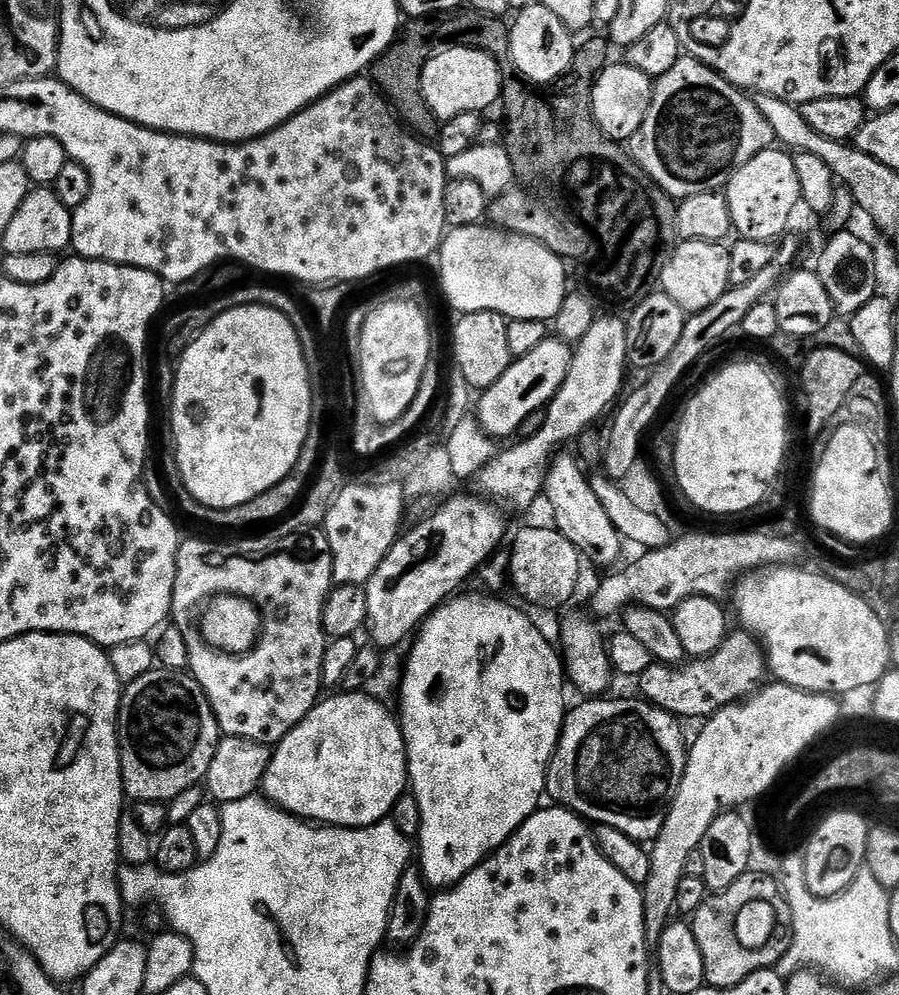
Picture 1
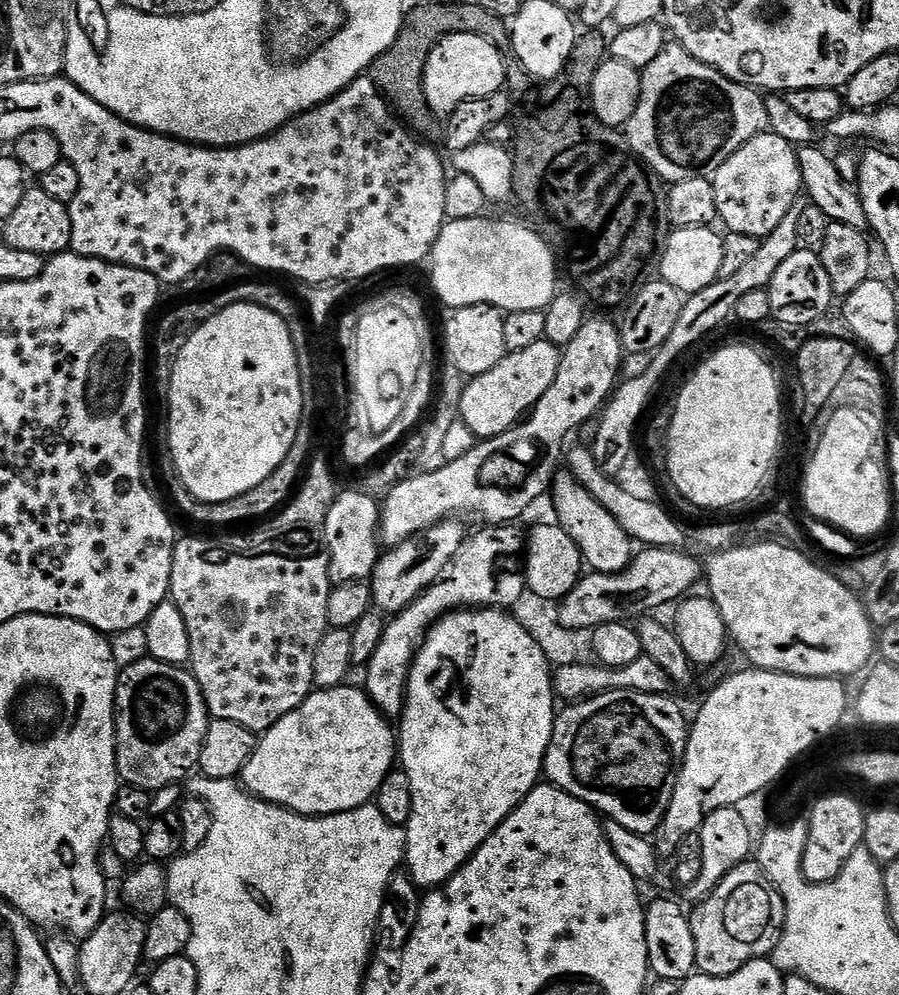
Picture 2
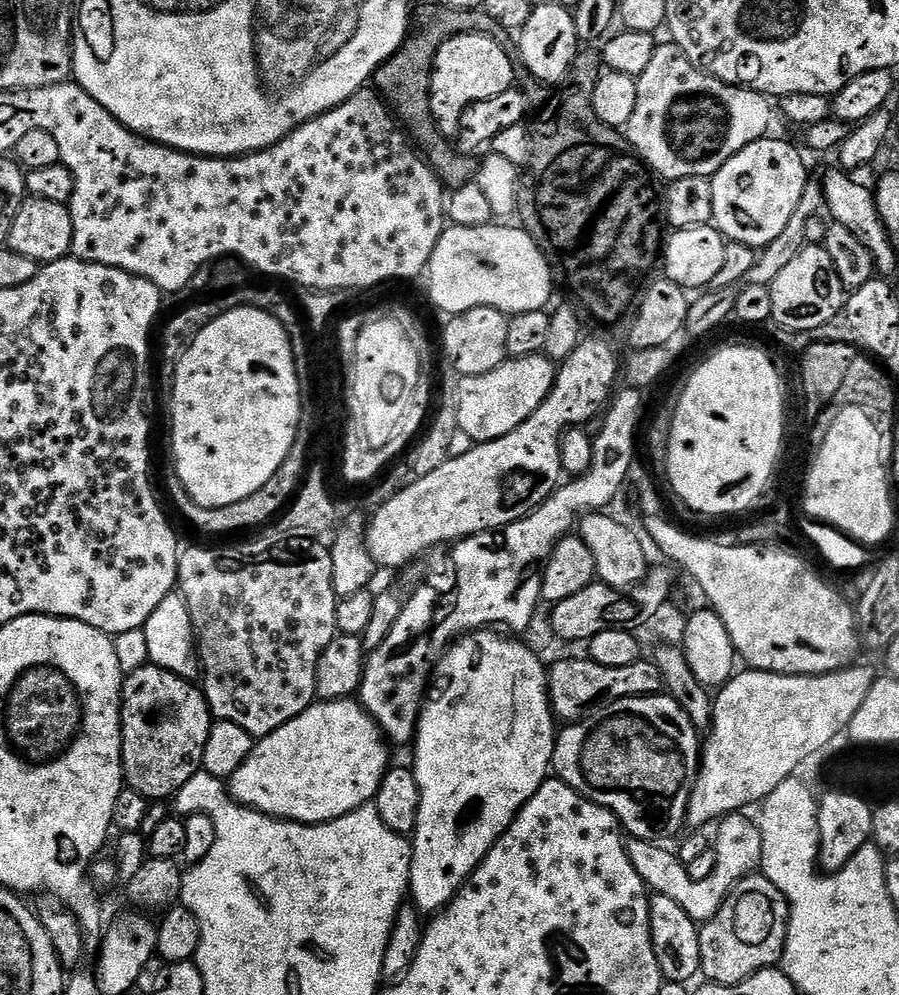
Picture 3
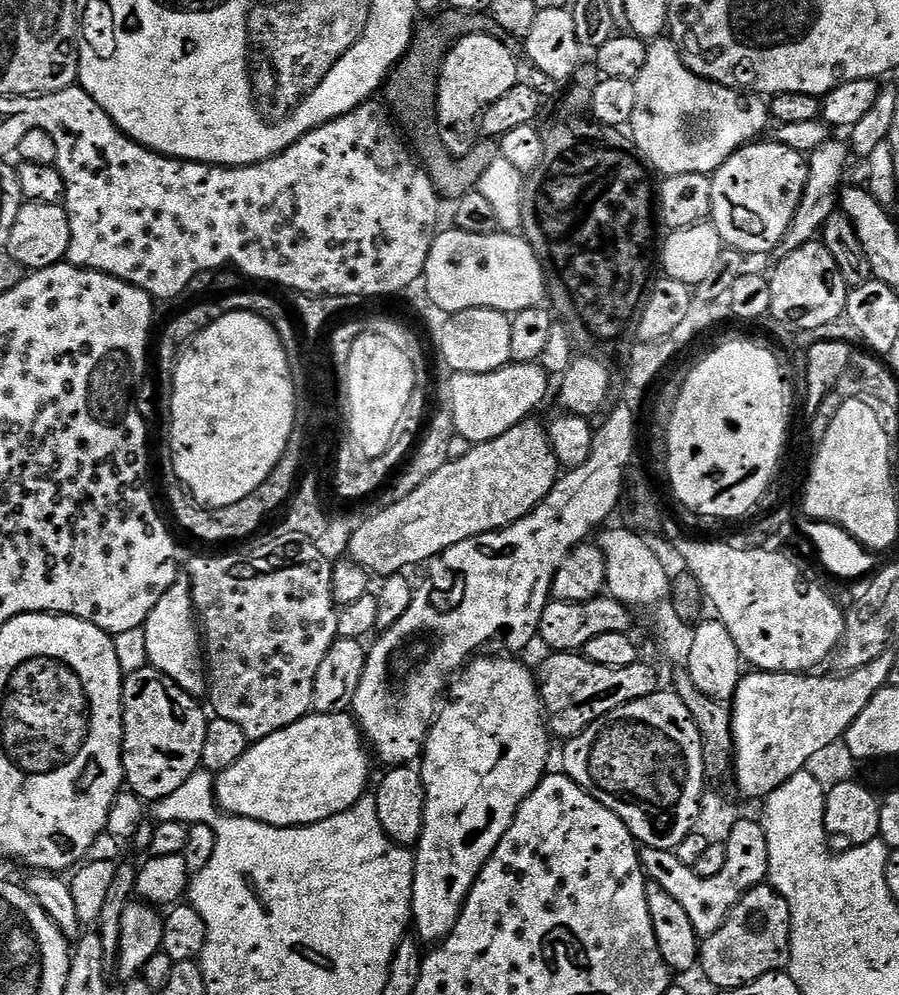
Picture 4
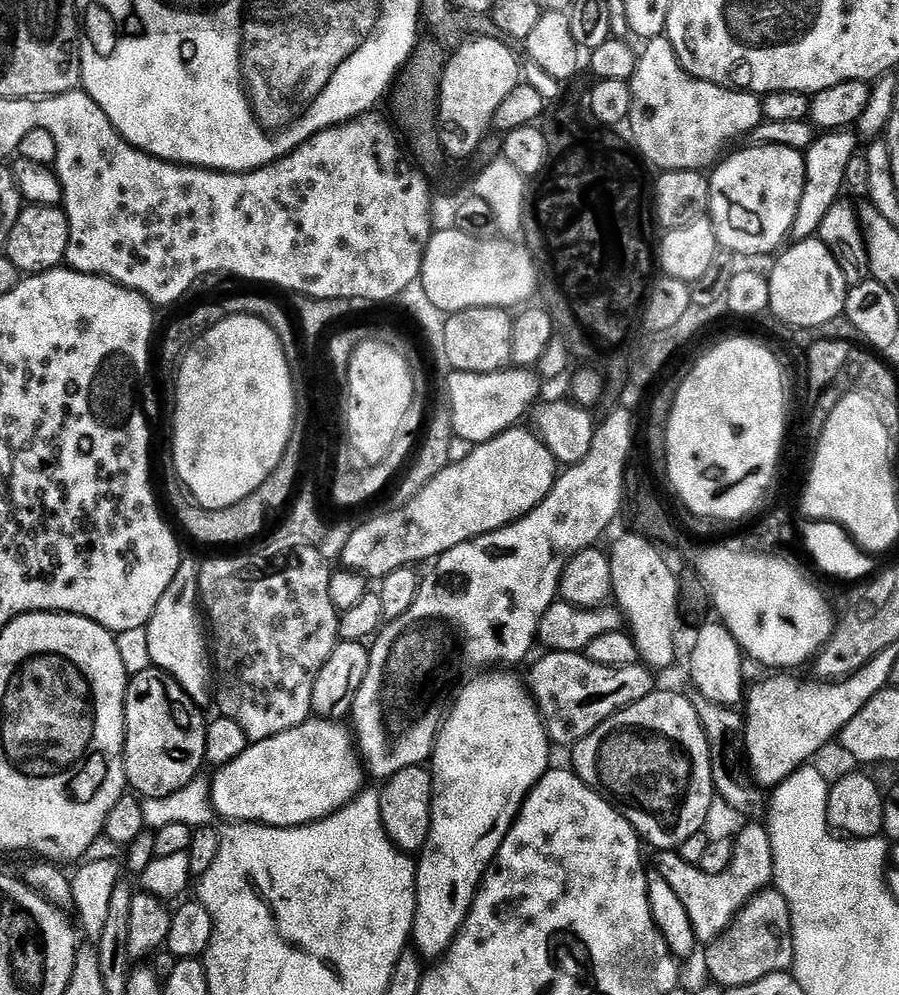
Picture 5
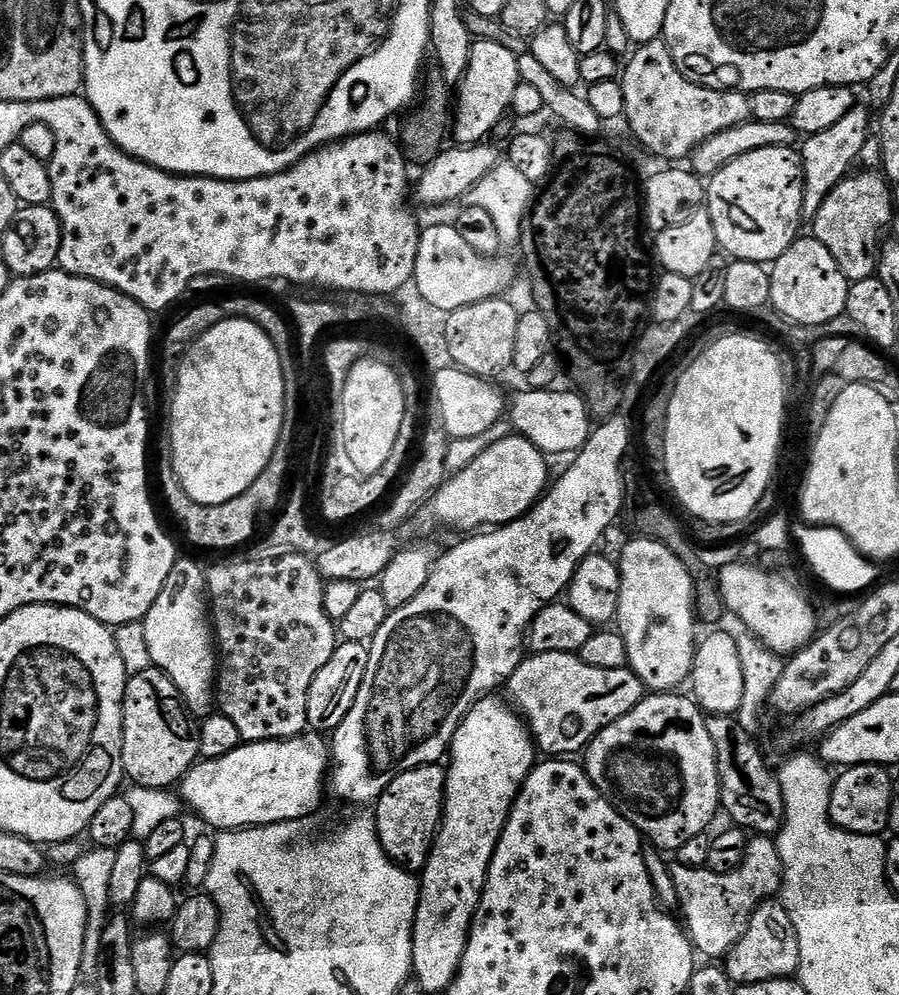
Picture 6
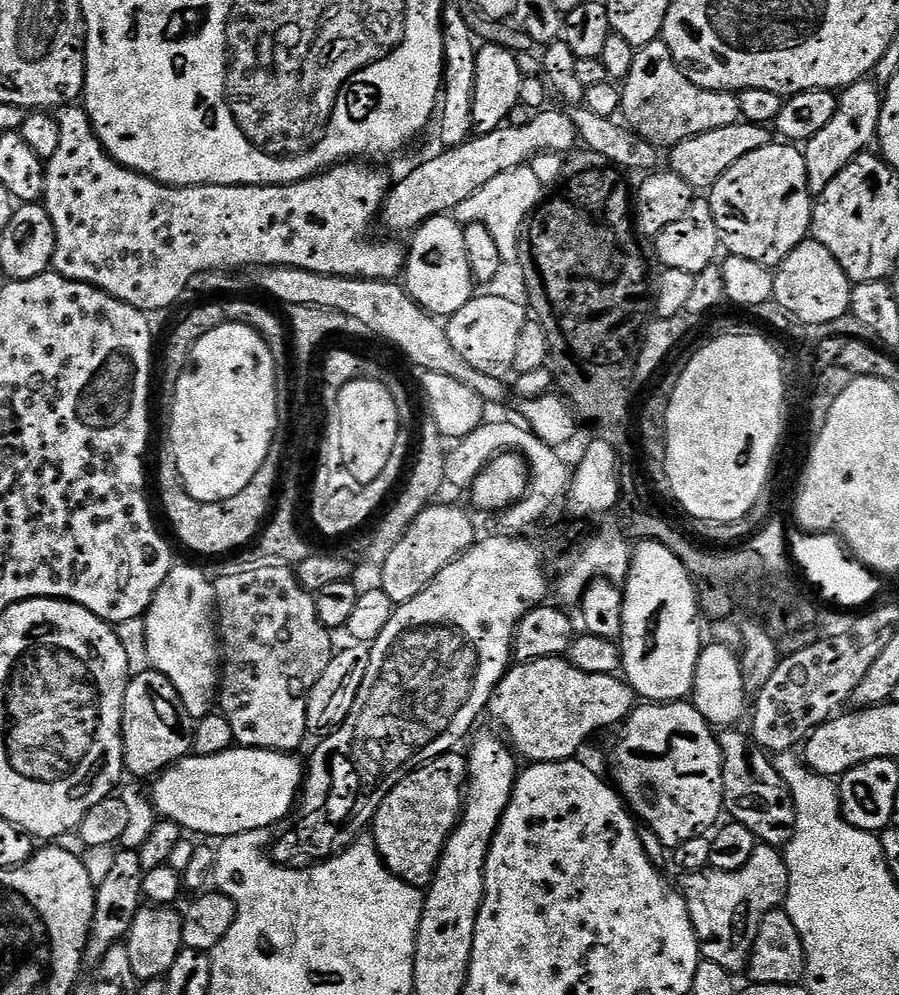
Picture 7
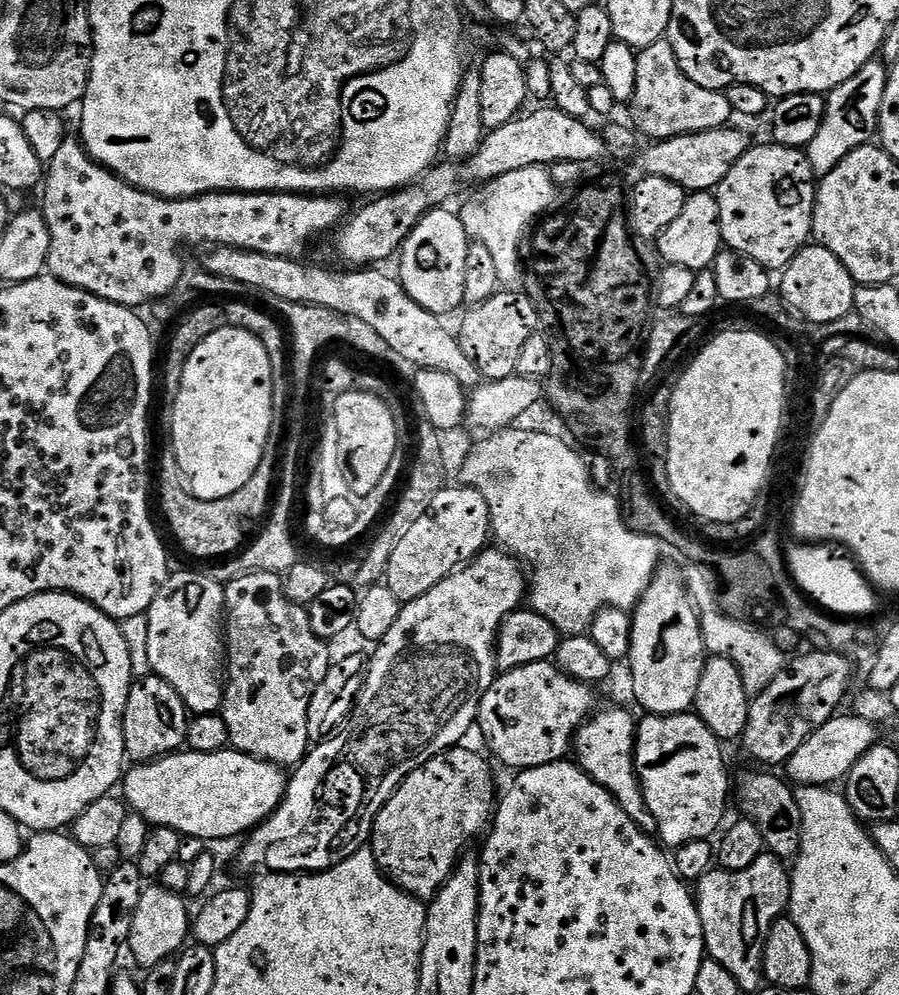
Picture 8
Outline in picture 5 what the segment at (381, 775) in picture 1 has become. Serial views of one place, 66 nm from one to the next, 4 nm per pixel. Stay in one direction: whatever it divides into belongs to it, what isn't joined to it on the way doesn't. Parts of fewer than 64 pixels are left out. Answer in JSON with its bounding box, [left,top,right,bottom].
[210,718,362,828]

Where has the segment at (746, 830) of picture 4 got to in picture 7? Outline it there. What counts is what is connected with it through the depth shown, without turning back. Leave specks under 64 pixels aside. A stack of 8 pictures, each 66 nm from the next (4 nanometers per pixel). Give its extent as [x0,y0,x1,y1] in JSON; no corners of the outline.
[682,843,788,974]

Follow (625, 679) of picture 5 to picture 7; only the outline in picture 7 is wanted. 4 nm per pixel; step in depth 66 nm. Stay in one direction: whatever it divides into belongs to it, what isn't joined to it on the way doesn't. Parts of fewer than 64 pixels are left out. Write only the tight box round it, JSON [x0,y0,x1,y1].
[487,656,638,764]

